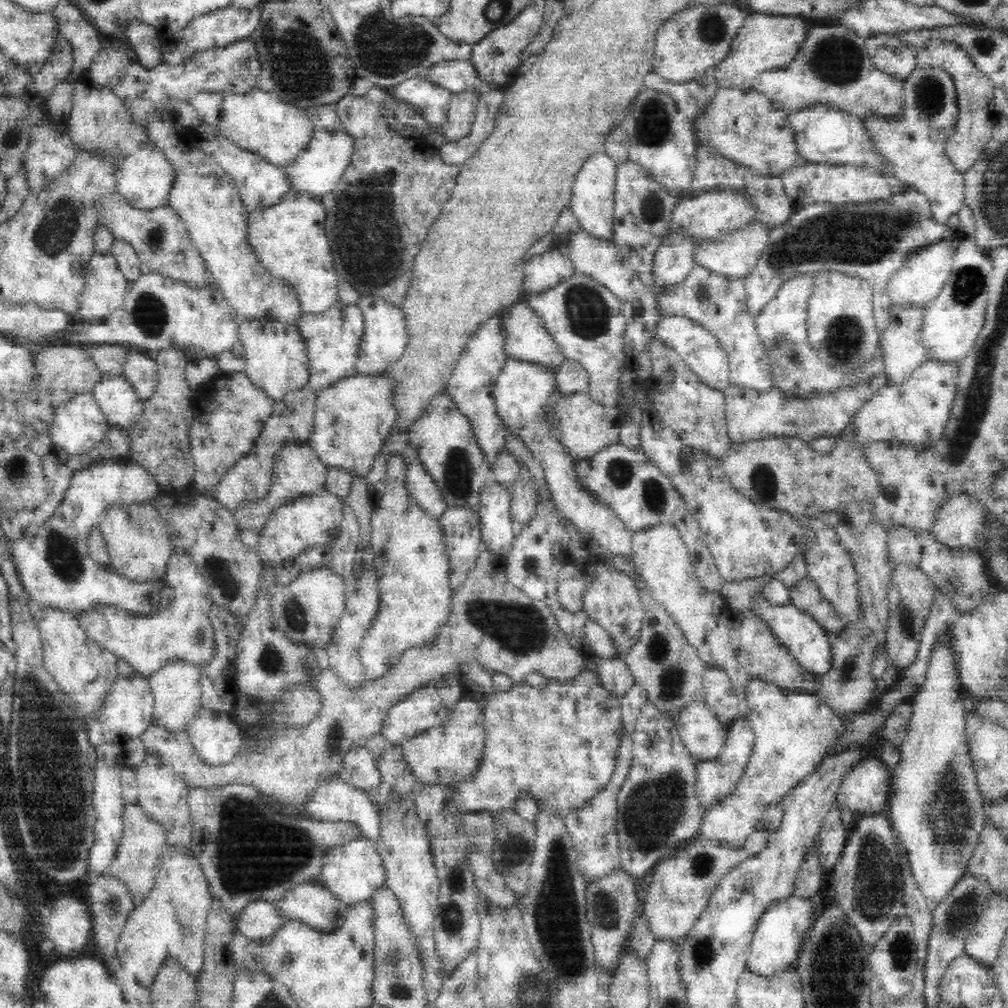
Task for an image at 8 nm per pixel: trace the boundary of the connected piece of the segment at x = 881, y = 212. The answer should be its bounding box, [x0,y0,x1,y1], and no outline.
[743,186,946,324]

